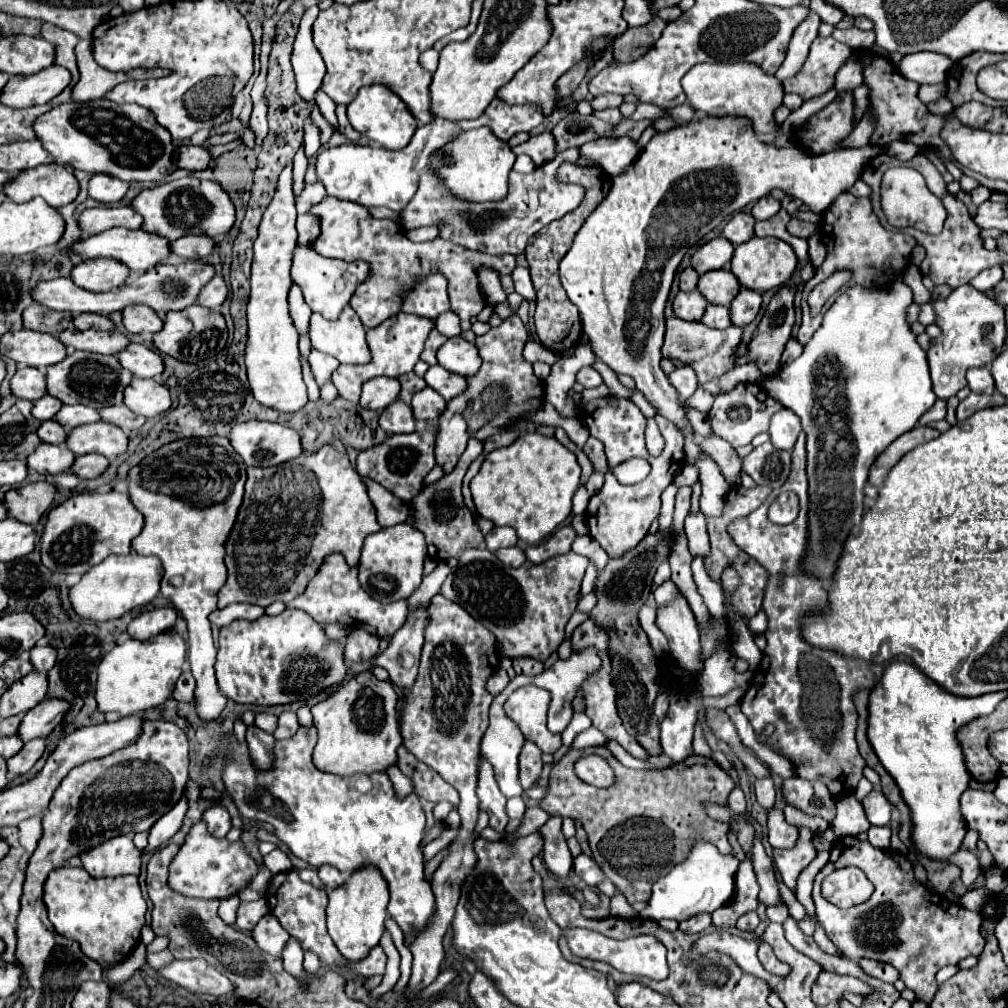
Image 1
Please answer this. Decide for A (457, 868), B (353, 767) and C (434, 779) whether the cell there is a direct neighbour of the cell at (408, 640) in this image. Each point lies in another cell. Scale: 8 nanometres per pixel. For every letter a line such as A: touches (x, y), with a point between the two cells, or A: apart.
A: touches (421, 648)
B: touches (394, 686)
C: apart

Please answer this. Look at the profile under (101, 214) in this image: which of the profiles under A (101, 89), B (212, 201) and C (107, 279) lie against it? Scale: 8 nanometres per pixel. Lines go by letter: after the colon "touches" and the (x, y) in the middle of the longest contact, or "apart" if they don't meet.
A: apart
B: touches (138, 213)
C: apart

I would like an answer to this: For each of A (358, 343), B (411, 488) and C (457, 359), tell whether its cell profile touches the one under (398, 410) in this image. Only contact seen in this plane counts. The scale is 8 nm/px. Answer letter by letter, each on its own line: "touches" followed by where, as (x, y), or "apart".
A: apart
B: touches (401, 433)
C: apart

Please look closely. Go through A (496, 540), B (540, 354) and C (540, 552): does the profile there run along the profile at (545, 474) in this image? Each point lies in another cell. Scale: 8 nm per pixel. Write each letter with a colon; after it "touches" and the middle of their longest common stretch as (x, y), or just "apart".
A: touches (510, 527)
B: apart
C: touches (548, 536)

